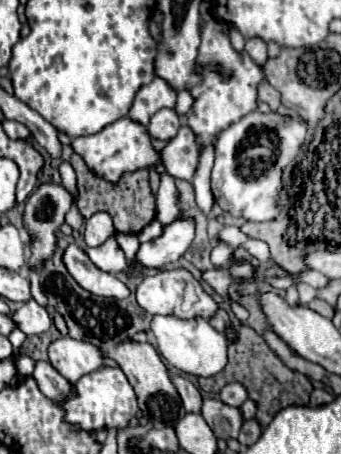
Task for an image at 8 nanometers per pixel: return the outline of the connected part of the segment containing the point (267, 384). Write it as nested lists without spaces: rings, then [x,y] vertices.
[[[230,356],[222,372],[212,378],[198,378],[198,384],[204,392],[220,392],[220,388],[228,382],[242,382],[246,386],[250,398],[258,404],[256,420],[262,428],[266,428],[282,408],[306,406],[312,392],[310,380],[304,374],[290,370],[278,356]]]

